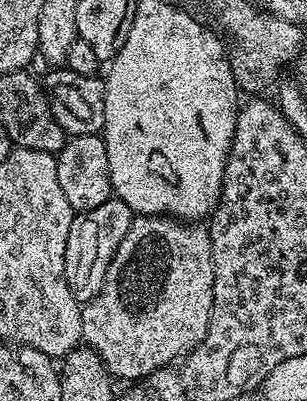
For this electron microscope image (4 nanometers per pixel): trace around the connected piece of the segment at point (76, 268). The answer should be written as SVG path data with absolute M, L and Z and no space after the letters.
M117 197L104 201L104 205L96 205L96 209L75 214L72 229L68 229L68 245L64 249L64 273L68 289L72 289L79 304L85 305L100 293L108 265L112 265L112 257L116 257L116 249L120 249L120 241L124 241L124 233L128 233L128 225L132 225L134 217L134 211Z

